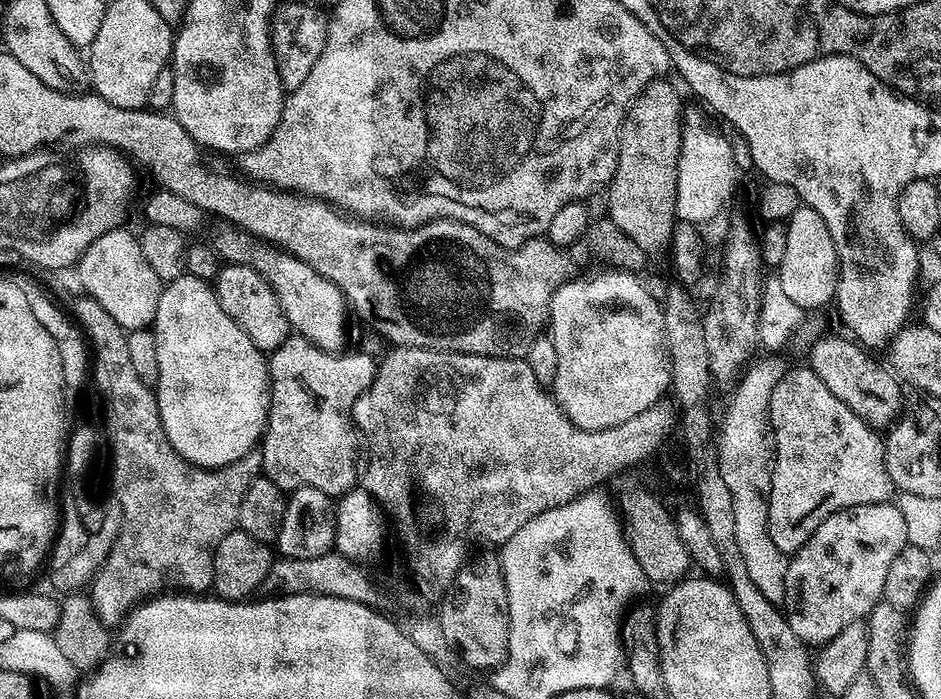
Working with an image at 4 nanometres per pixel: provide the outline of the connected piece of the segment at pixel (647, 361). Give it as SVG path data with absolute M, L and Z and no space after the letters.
M600 271L604 272L567 280L554 294L550 313L550 338L558 354L558 374L551 391L570 422L591 432L619 426L642 414L642 410L662 399L672 382L661 301L648 293L647 286L640 281L637 273Z

